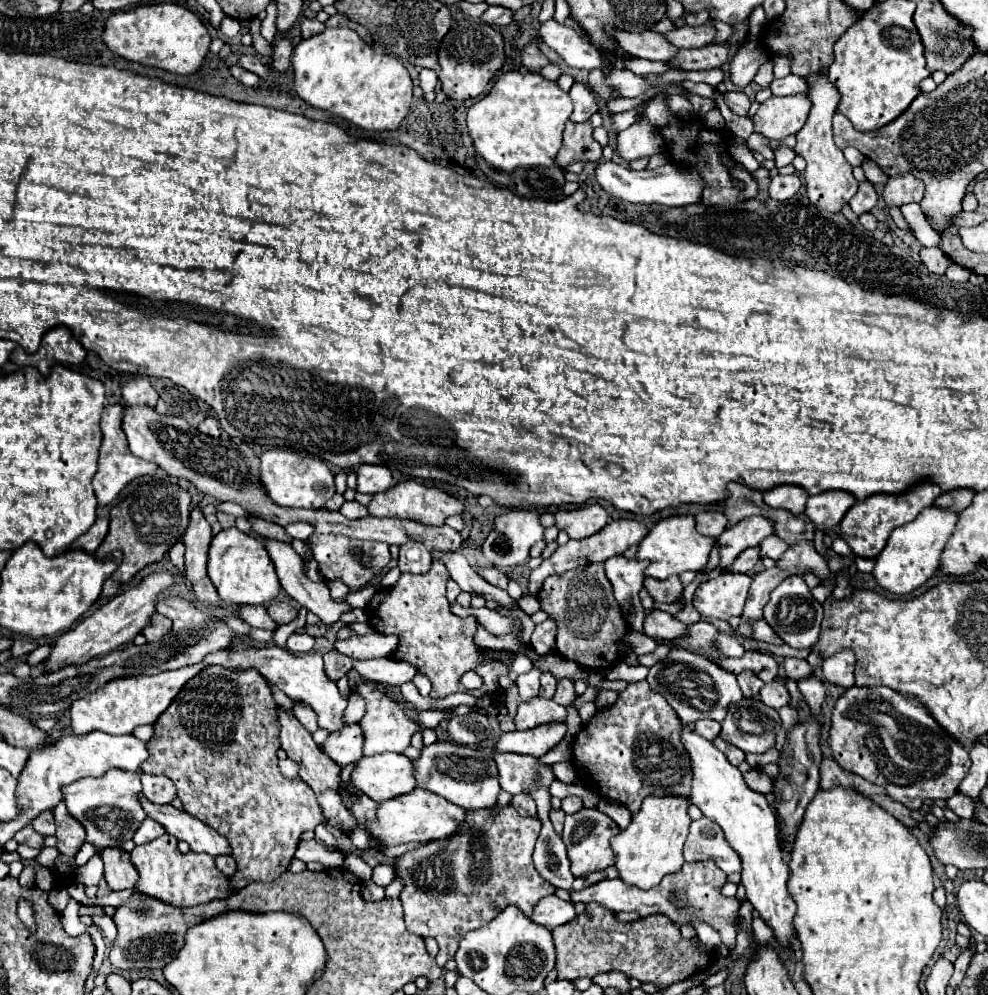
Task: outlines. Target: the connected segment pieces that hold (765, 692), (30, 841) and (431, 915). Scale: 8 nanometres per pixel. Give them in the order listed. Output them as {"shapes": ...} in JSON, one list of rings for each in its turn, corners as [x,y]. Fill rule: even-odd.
{"shapes":[[[[772,681],[760,689],[760,699],[764,705],[768,705],[772,709],[780,709],[780,707],[788,705],[790,695],[788,695],[784,685],[780,685],[778,681]]],[[[26,825],[26,827],[22,827],[16,835],[14,835],[14,839],[18,841],[18,843],[22,843],[22,845],[28,845],[28,847],[44,847],[44,837],[40,835],[40,833],[36,833],[34,829],[32,829],[32,825]]],[[[506,805],[500,815],[490,817],[490,809],[472,811],[472,821],[468,821],[468,827],[460,829],[456,837],[448,837],[442,841],[434,841],[418,851],[408,851],[402,857],[396,859],[398,875],[404,879],[404,891],[400,893],[400,901],[404,905],[404,921],[410,933],[420,937],[434,937],[438,941],[438,955],[436,963],[444,967],[450,959],[454,959],[458,951],[460,939],[476,927],[482,927],[490,923],[506,905],[518,905],[528,917],[536,903],[554,893],[554,885],[548,885],[532,863],[532,851],[536,837],[542,829],[542,823],[538,817],[530,819],[518,819],[518,813],[512,809],[512,805]]]]}

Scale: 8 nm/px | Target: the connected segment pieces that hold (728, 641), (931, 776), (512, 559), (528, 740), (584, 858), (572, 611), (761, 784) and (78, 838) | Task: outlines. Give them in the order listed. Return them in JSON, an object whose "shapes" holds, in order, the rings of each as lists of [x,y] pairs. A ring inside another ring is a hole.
{"shapes":[[[[718,633],[716,637],[716,645],[720,645],[720,651],[726,655],[726,657],[742,657],[746,653],[746,649],[732,637],[724,635],[724,633]]],[[[850,687],[838,697],[832,713],[830,749],[844,771],[884,787],[894,801],[908,809],[920,809],[926,799],[952,797],[972,765],[968,749],[944,733],[916,697],[904,697],[890,687]],[[888,759],[906,771],[888,771]]],[[[504,507],[502,513],[494,521],[494,531],[486,537],[482,545],[482,553],[492,567],[516,567],[530,559],[530,547],[544,537],[544,525],[540,523],[540,513],[530,509],[518,509],[518,507]]],[[[556,721],[556,723],[538,725],[536,729],[530,729],[530,731],[502,733],[496,743],[496,751],[542,757],[566,737],[566,729],[568,727],[564,721]]],[[[580,809],[580,813],[576,815],[566,815],[562,839],[568,847],[568,857],[572,861],[574,877],[584,877],[584,875],[590,875],[594,871],[602,871],[614,865],[614,853],[610,847],[610,839],[616,833],[620,833],[620,827],[598,809]]],[[[588,563],[562,575],[550,575],[544,581],[538,599],[542,611],[546,611],[558,623],[556,649],[562,657],[598,671],[616,663],[616,641],[624,637],[628,625],[620,613],[618,601],[612,595],[612,585],[604,573],[604,563]]],[[[750,769],[748,773],[744,773],[744,779],[746,779],[746,785],[758,793],[770,793],[774,783],[772,779],[762,771],[762,769]]],[[[58,803],[54,809],[54,819],[56,819],[56,837],[58,837],[58,851],[62,855],[70,855],[74,857],[80,849],[80,845],[86,839],[84,827],[68,815],[64,803]]]]}

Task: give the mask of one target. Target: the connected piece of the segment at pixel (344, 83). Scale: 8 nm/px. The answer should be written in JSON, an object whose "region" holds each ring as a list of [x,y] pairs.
{"region":[[[332,29],[294,47],[294,89],[312,107],[330,111],[368,131],[394,131],[412,103],[412,77],[392,55],[376,53],[352,29]]]}

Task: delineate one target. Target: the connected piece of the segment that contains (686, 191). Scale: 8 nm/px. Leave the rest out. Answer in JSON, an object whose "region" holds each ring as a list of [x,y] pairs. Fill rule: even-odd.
{"region":[[[600,161],[594,171],[600,187],[622,201],[628,203],[648,203],[648,205],[668,205],[668,207],[680,207],[680,205],[692,205],[700,201],[702,193],[702,181],[696,171],[682,171],[674,163],[666,163],[654,171],[632,171],[628,167],[622,167],[614,161]]]}

